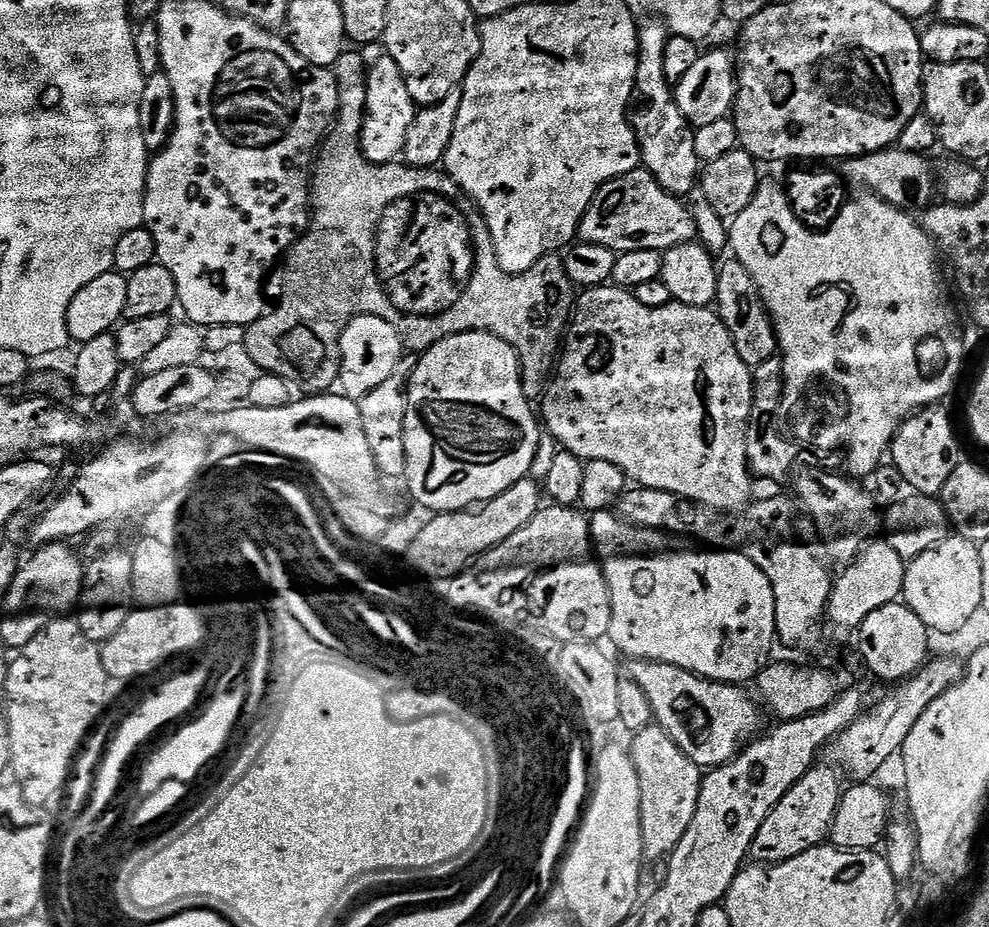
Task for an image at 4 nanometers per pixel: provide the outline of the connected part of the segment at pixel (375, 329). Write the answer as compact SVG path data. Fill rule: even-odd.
M383 315L356 316L346 326L340 339L340 379L338 388L343 395L359 402L370 390L382 386L386 378L393 376L401 367L400 359L406 356L404 339L398 334L396 324Z

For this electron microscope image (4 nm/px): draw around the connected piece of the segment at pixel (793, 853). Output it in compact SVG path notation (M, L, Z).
M813 766L785 794L782 802L778 802L778 806L770 810L770 818L762 822L762 830L758 830L758 838L754 838L752 843L750 856L753 861L761 864L781 864L790 858L798 858L798 854L806 854L806 850L821 847L829 839L842 795L841 773L832 766L820 767Z

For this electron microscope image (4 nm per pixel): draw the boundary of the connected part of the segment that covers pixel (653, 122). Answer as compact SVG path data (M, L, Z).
M648 18L639 25L640 53L638 74L632 91L634 111L630 123L640 147L640 163L670 194L687 198L697 187L702 162L694 151L694 129L678 110L673 85L666 78L666 42L670 29L659 18Z

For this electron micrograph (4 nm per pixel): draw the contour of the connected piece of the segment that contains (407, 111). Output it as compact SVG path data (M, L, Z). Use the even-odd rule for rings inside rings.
M384 55L378 58L368 69L368 85L366 86L366 110L364 125L360 135L360 148L364 157L375 164L390 164L399 161L404 155L406 134L410 134L410 122L414 122L418 111L410 98L410 90L406 90L406 82L402 70L398 70L398 62Z

